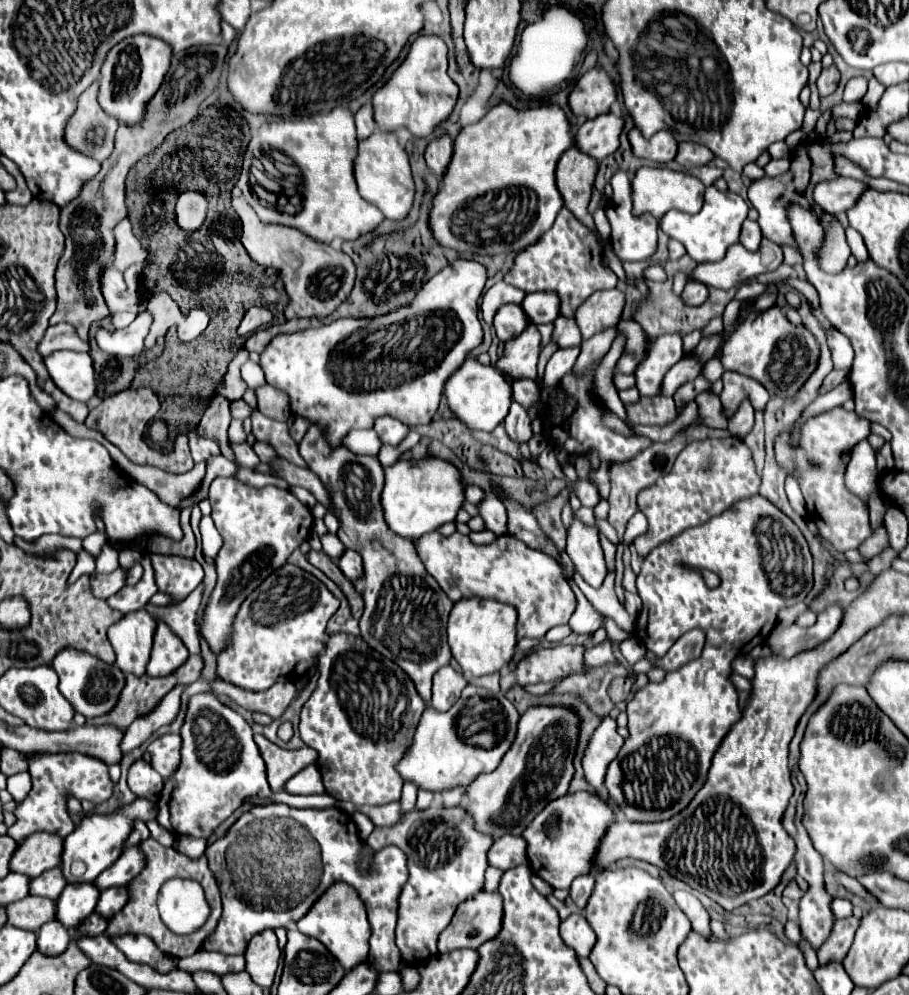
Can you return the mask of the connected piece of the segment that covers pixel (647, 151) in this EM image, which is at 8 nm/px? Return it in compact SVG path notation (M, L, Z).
M632 129L628 133L628 141L632 145L632 153L640 159L648 159L654 163L666 163L674 159L676 155L676 139L670 135L670 131L658 131L650 139L644 139L638 129Z

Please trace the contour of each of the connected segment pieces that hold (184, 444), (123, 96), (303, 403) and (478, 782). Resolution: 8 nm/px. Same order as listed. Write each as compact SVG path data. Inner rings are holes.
M146 387L124 389L112 397L102 399L102 403L88 413L84 423L92 429L98 429L110 443L114 443L134 463L154 463L154 467L162 467L164 471L184 473L192 467L192 465L188 465L190 463L190 449L186 435L178 435L178 439L174 441L174 449L170 453L162 453L144 441L144 431L146 431L150 419L156 415L158 405L160 405L158 397L152 389L146 389Z
M136 35L118 43L108 53L102 65L98 103L104 109L104 113L114 117L118 123L126 127L140 123L142 117L146 115L148 103L152 101L156 91L160 89L160 83L164 81L164 75L170 67L170 55L172 49L164 41L148 35Z
M456 259L454 263L450 263L448 267L444 267L440 273L436 273L416 295L414 299L406 305L406 307L398 307L386 315L380 315L380 317L374 317L374 319L352 319L352 317L342 317L342 319L336 319L332 323L326 323L318 329L304 329L304 331L296 331L296 333L278 333L272 337L272 341L264 347L264 351L260 353L260 367L266 375L266 383L284 391L290 399L290 407L292 407L292 413L294 415L302 415L304 419L308 419L312 425L318 425L324 433L324 439L330 447L342 447L344 443L344 437L348 435L348 431L352 429L372 429L374 427L374 421L382 415L392 415L396 419L402 419L402 423L406 425L422 425L422 423L430 423L436 409L438 409L438 403L442 399L442 387L444 387L444 381L448 379L448 375L452 371L456 371L460 367L460 363L466 359L466 355L478 347L482 343L482 327L480 327L480 321L476 317L478 313L478 299L482 295L482 289L484 289L484 283L486 283L486 269L476 263L476 261L468 261L468 259Z
M532 707L518 723L518 735L510 751L492 773L478 775L464 793L462 807L476 821L476 829L492 839L520 835L530 821L550 803L566 795L574 767L572 757L578 739L578 719L560 707Z

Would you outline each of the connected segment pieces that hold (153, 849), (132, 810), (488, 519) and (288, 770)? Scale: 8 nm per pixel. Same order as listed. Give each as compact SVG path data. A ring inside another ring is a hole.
M152 837L142 841L140 843L140 849L146 857L146 865L144 869L126 885L128 889L128 901L126 905L122 907L122 911L118 911L110 921L108 921L108 927L106 927L106 935L126 935L126 933L144 933L148 937L154 939L154 943L170 957L188 957L192 953L196 953L200 949L200 945L203 944L204 937L210 935L210 931L214 931L218 919L220 919L220 913L222 913L222 903L220 903L220 891L218 891L218 885L216 885L216 879L214 875L210 873L208 869L208 863L206 863L206 857L200 857L200 859L188 859L186 855L182 855L180 851L176 851L174 847L162 847L158 841L154 841ZM172 877L190 877L194 881L198 881L202 887L204 887L204 893L206 893L206 899L208 899L208 905L210 905L210 917L208 921L194 933L188 933L188 935L174 935L162 921L158 921L158 909L156 909L156 895L158 895L158 889L162 887L162 883L166 879L172 879Z
M136 799L130 807L122 807L122 811L114 811L110 815L88 815L82 823L64 839L64 849L60 855L60 869L68 883L92 883L104 869L108 869L122 853L122 843L132 831L132 821L154 819L154 803L146 799ZM72 861L82 861L86 865L86 873L82 877L74 877L70 873Z
M486 495L486 497L480 501L478 511L480 511L480 517L482 517L484 523L486 523L486 529L494 531L496 535L508 533L508 531L506 531L506 507L504 507L504 503L502 503L498 497Z
M254 735L254 743L260 749L260 755L266 763L266 775L270 789L274 793L282 791L284 783L294 777L298 771L304 767L316 763L316 751L310 747L300 747L300 749L282 749L274 745L272 741L264 739L262 735Z

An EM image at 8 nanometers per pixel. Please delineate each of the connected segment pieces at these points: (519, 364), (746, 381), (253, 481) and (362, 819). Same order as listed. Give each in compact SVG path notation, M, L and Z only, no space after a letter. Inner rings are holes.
M534 325L526 327L526 335L520 339L510 339L504 349L504 357L498 359L496 367L506 371L512 379L516 377L536 377L536 363L540 353L540 333Z
M724 371L722 375L724 381L724 399L722 405L728 411L728 417L732 417L734 409L738 409L738 403L748 397L754 405L754 409L764 409L764 405L768 403L770 395L766 393L766 389L752 377L746 377L742 373L734 373L734 371Z
M238 465L236 473L234 473L234 479L236 479L236 481L242 481L242 483L246 483L246 485L254 485L254 487L264 487L264 485L270 485L270 483L272 483L272 485L278 485L278 487L288 489L288 483L284 483L284 481L280 481L280 479L272 479L272 477L260 475L260 473L256 473L256 471L248 469L248 467L242 467L242 465Z
M354 813L354 815L352 815L352 819L354 819L356 827L358 827L360 839L366 839L366 837L374 831L374 825L372 825L372 821L370 821L366 815L362 815L362 813Z

